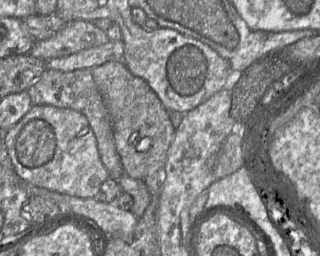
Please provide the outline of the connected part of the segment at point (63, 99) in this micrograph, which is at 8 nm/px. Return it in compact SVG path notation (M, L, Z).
M46 69L41 77L28 88L27 92L33 106L50 105L68 108L85 115L95 134L99 155L108 170L109 177L119 179L122 176L125 170L115 146L111 116L95 84L91 69L78 69L71 72Z

